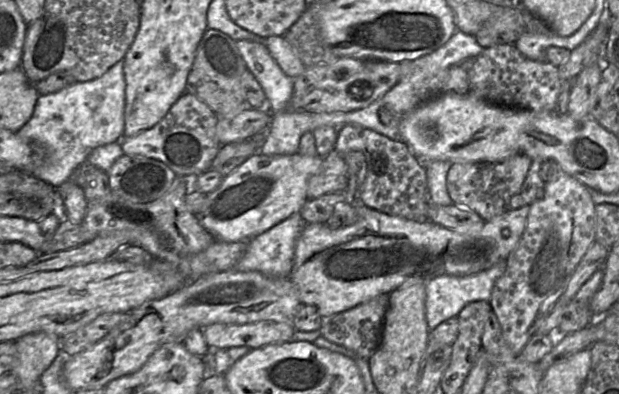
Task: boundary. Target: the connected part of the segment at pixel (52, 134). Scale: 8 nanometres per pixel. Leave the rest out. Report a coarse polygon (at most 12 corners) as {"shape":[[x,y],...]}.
{"shape":[[120,60],[39,96],[18,131],[46,149],[29,174],[56,189],[123,155]]}

